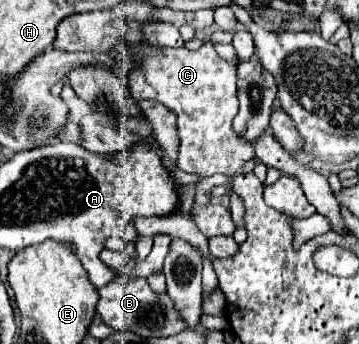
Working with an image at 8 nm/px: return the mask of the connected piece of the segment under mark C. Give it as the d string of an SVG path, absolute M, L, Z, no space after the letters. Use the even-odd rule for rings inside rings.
M205 41L197 51L189 51L185 47L160 48L147 44L131 49L141 55L141 67L127 79L131 85L131 97L135 101L159 101L177 115L177 167L201 177L211 177L215 173L239 173L243 165L255 157L255 151L251 143L233 131L233 117L239 111L235 67L221 59L209 41Z

